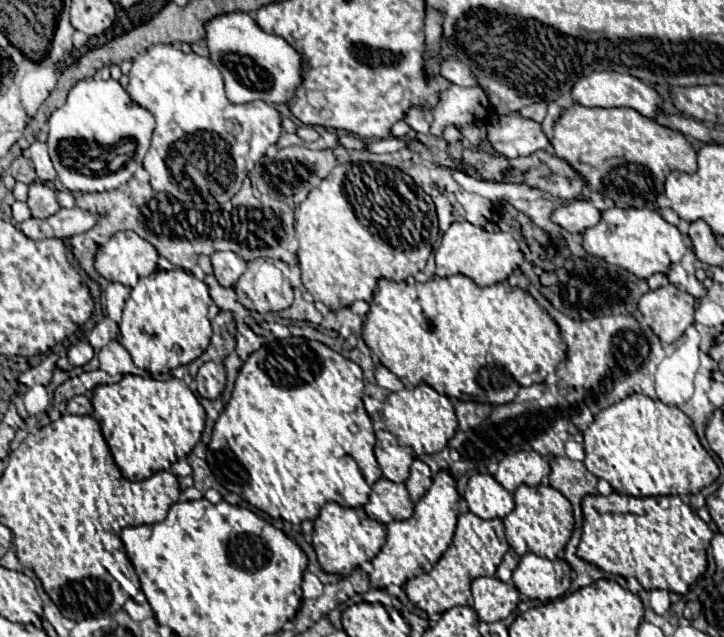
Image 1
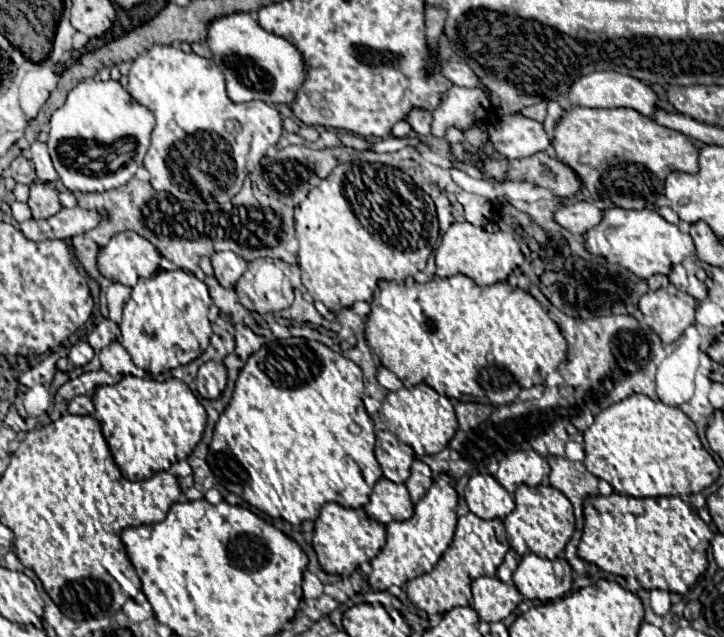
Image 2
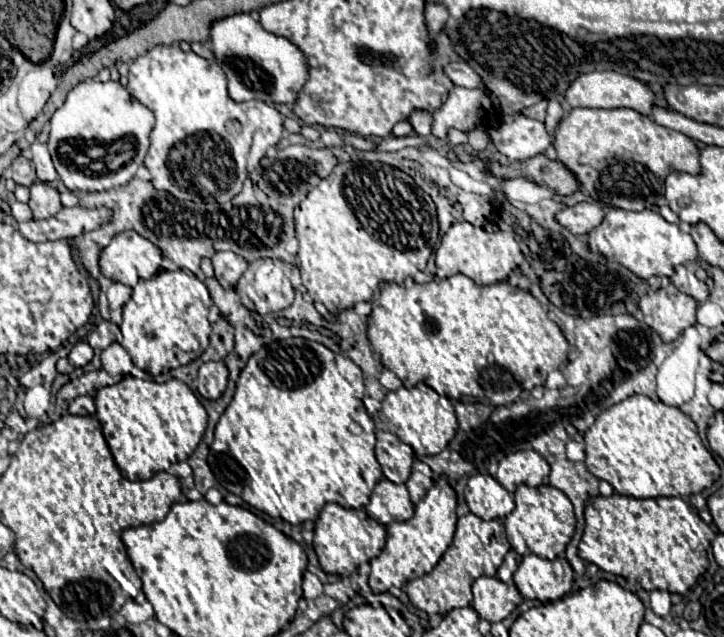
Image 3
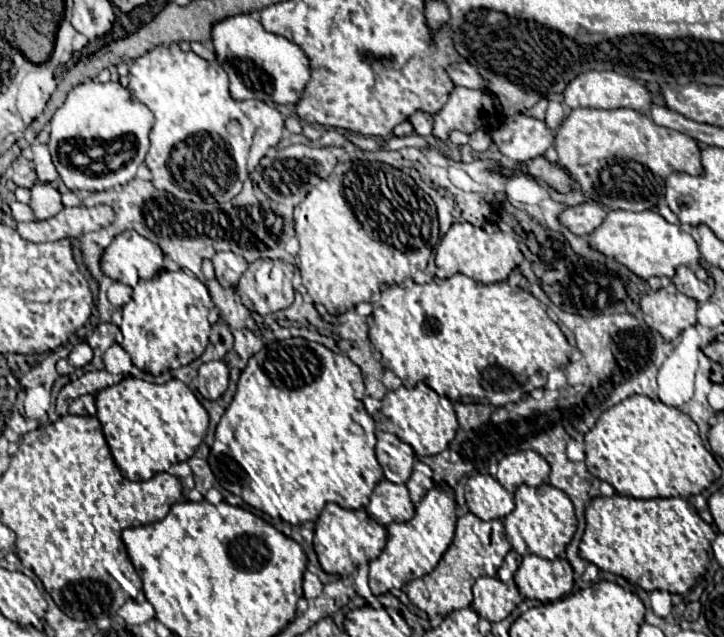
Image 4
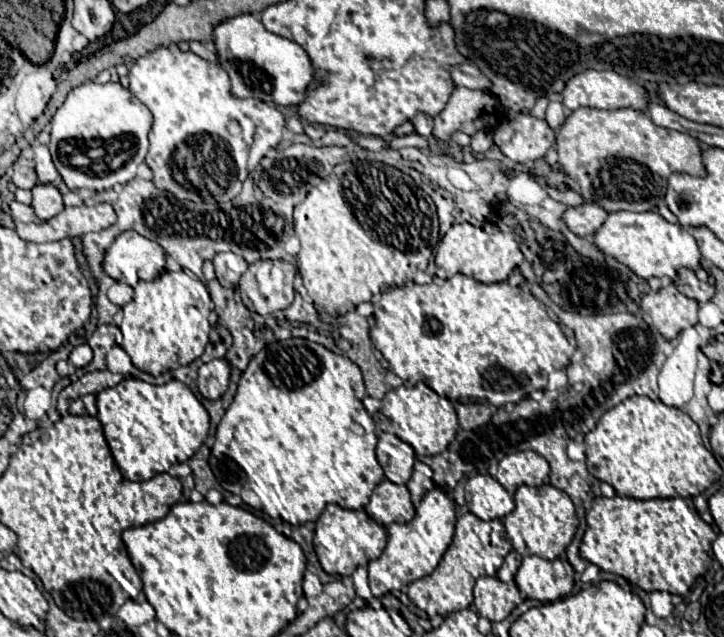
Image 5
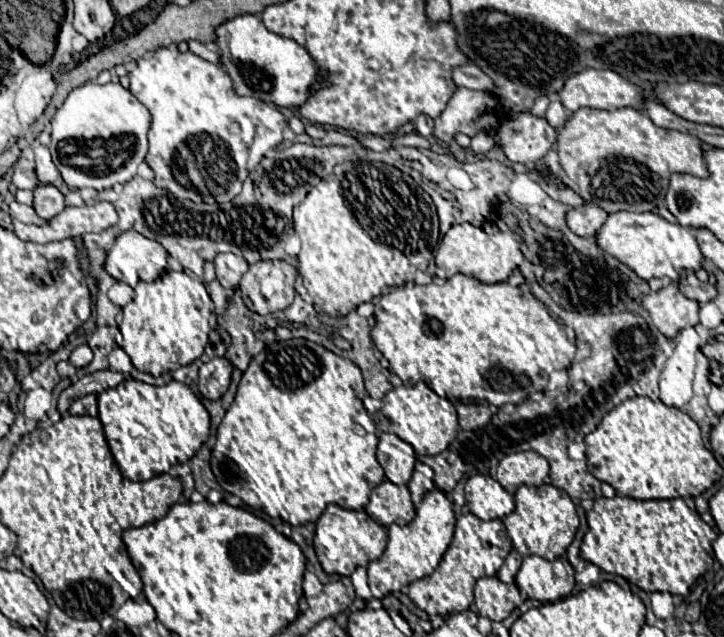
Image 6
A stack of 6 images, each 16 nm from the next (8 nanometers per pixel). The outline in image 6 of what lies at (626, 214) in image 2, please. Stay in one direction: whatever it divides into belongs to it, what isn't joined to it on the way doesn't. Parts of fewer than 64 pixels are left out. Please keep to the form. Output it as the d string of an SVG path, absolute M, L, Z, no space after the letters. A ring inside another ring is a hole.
M616 212L608 216L604 228L596 234L596 242L608 254L630 266L642 280L664 276L672 280L682 280L684 270L698 272L700 268L704 268L704 256L692 230L680 224L672 224L652 212Z

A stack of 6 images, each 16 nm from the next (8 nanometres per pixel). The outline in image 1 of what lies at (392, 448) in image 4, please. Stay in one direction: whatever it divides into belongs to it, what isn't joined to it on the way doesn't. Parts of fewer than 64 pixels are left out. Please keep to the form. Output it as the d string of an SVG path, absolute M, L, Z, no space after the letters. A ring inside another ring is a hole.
M388 430L376 432L376 446L374 446L376 460L382 468L382 474L392 482L406 482L410 476L410 466L414 454L408 446L402 446L394 434Z

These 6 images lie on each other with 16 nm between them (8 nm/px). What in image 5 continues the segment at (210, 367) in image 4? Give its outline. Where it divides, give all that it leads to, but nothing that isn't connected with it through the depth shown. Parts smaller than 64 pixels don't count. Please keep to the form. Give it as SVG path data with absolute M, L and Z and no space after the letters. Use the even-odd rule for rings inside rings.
M216 358L202 364L198 372L198 390L208 400L218 400L230 384L232 366L226 358Z

